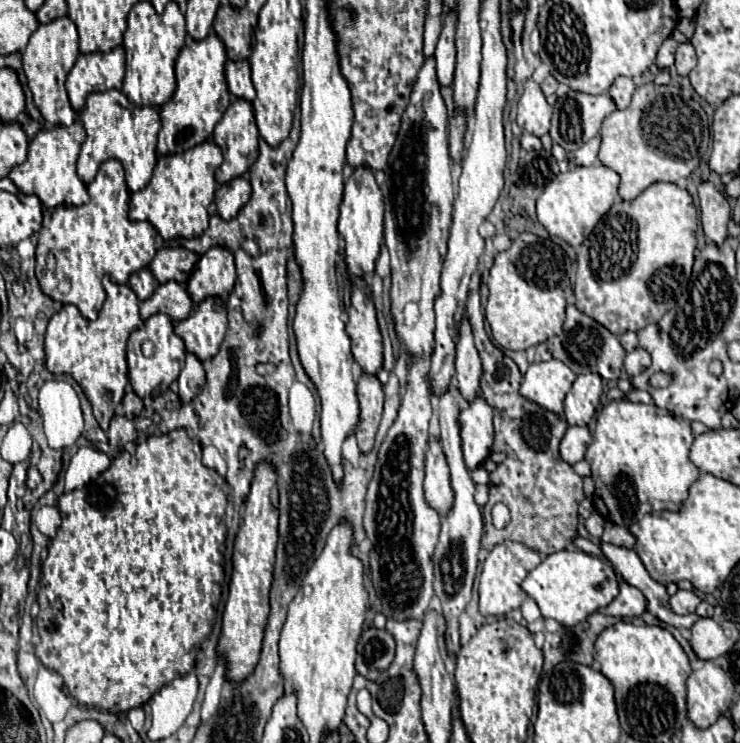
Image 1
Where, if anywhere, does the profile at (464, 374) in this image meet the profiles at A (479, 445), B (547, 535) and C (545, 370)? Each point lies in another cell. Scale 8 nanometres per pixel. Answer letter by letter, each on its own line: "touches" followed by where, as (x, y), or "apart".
A: touches (474, 398)
B: touches (477, 352)
C: apart

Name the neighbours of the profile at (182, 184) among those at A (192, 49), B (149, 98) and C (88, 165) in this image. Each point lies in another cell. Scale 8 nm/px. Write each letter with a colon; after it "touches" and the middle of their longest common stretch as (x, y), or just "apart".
A: touches (187, 149)
B: apart
C: touches (150, 176)

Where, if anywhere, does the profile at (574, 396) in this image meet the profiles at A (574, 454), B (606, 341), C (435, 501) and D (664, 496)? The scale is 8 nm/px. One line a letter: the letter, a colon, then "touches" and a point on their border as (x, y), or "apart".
A: touches (579, 425)
B: touches (593, 372)
C: apart
D: touches (596, 414)

